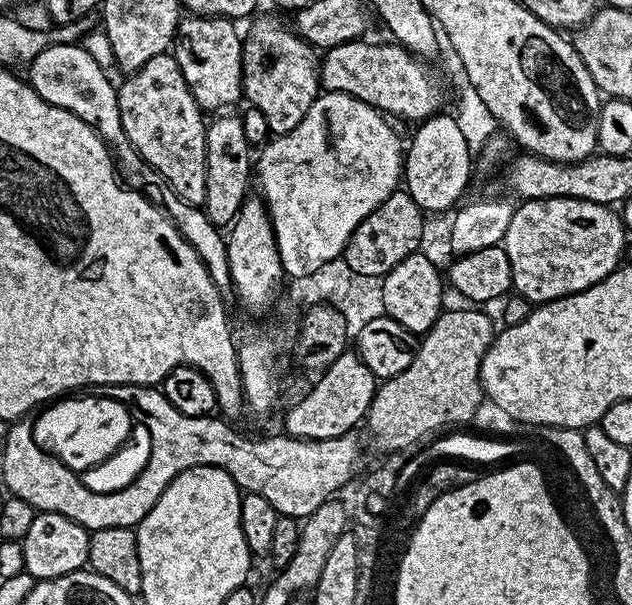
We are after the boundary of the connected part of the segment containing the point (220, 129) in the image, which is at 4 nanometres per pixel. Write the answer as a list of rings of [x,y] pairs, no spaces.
[[[221,112],[214,122],[205,128],[205,167],[207,168],[207,192],[203,209],[213,225],[225,228],[232,223],[247,195],[250,193],[251,175],[255,170],[255,154],[247,136],[243,136],[243,124],[233,112]]]

